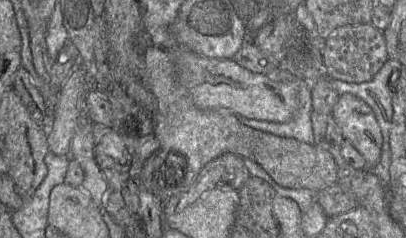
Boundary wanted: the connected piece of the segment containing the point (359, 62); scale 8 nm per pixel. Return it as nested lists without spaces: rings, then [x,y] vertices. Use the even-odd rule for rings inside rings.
[[[372,24],[345,25],[335,29],[324,41],[323,62],[327,76],[349,83],[372,80],[388,60],[384,34]]]

